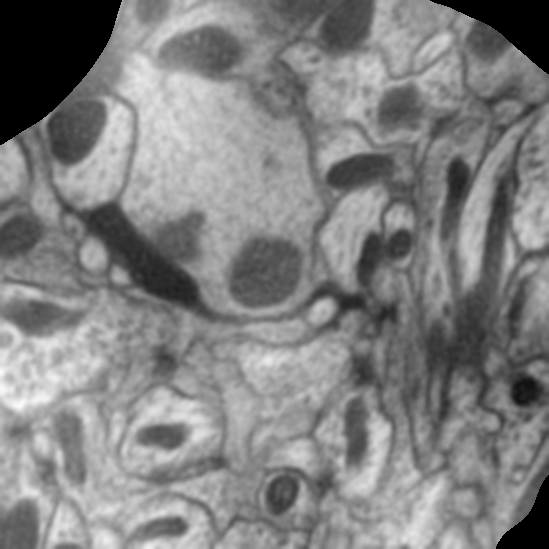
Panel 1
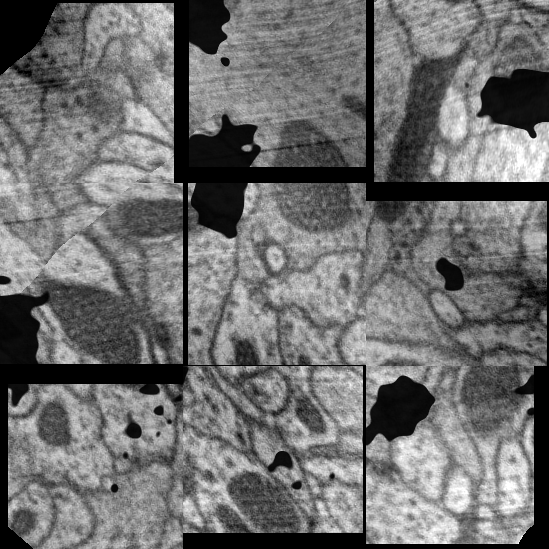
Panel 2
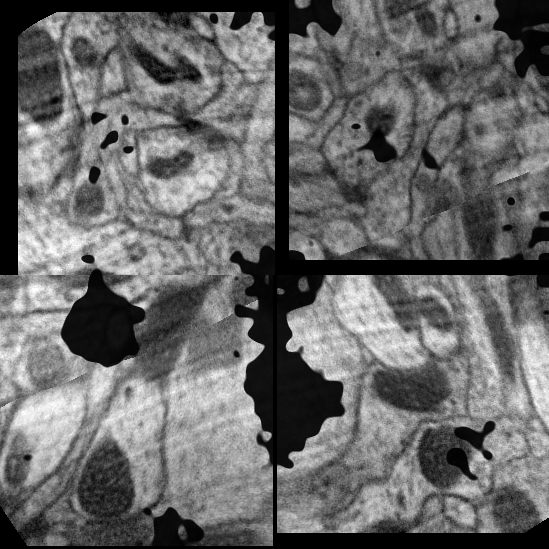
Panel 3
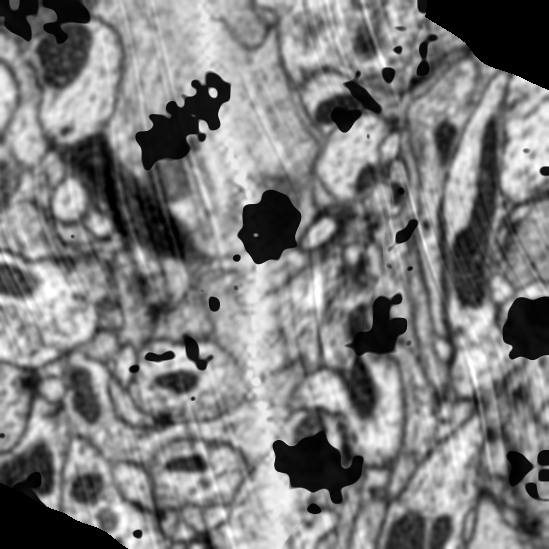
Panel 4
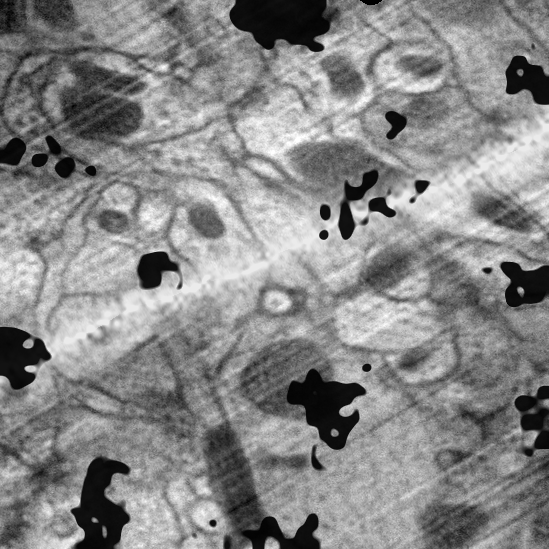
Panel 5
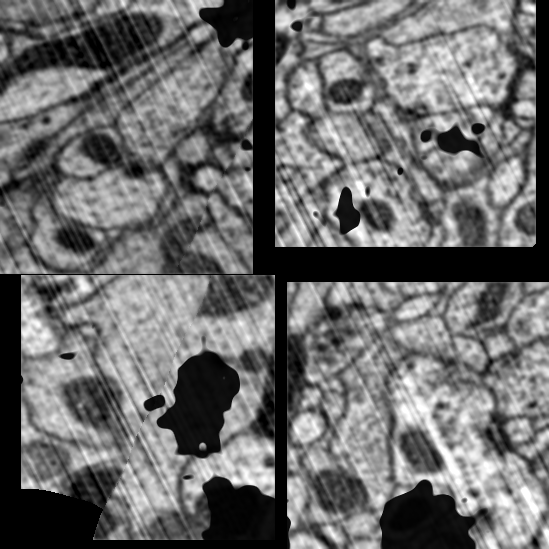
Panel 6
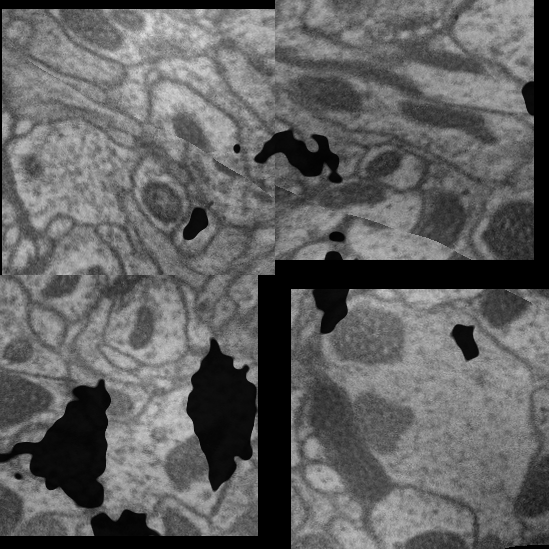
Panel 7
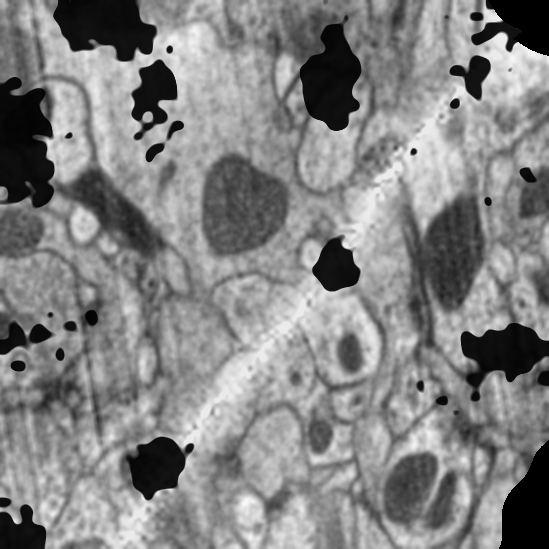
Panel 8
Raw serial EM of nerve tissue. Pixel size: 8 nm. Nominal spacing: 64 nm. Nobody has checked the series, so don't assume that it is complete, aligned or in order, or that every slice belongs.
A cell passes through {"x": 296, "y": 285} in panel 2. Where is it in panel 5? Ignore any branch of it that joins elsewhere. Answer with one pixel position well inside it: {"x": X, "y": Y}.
{"x": 212, "y": 340}

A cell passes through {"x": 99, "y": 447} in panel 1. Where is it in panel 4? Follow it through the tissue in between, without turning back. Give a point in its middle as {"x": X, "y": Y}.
{"x": 129, "y": 413}

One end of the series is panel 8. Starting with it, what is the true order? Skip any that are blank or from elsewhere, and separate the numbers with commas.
8, 2, 5, 6, 4, 1, 7, 3

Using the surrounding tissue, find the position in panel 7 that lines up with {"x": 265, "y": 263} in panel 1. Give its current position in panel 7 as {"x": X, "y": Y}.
{"x": 379, "y": 341}

